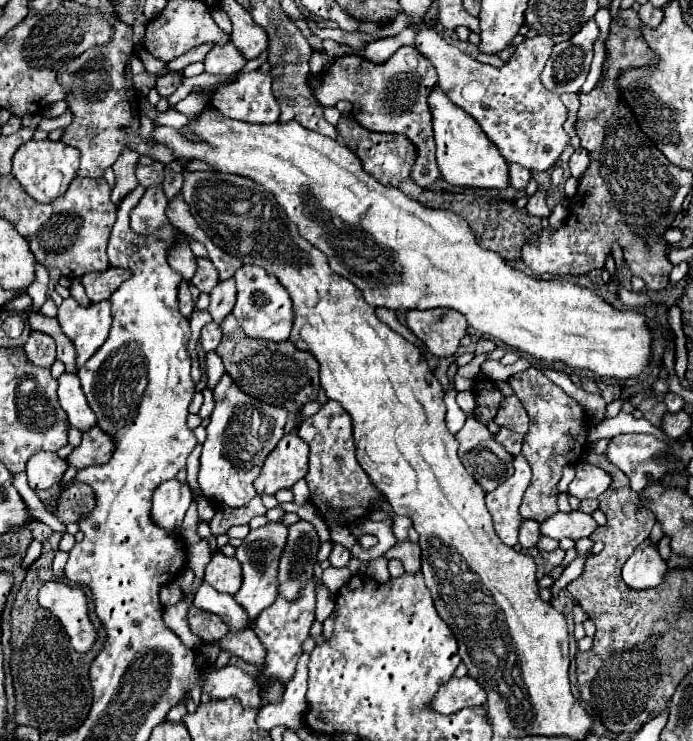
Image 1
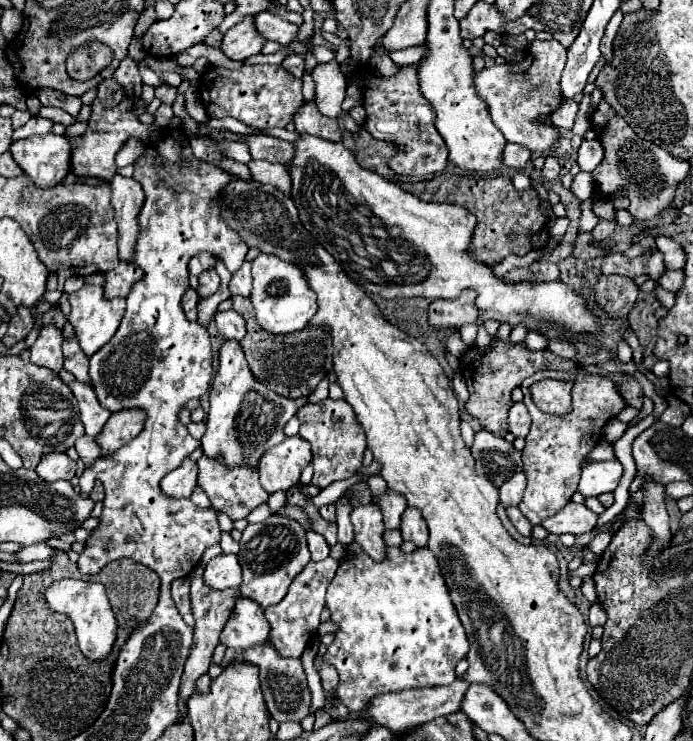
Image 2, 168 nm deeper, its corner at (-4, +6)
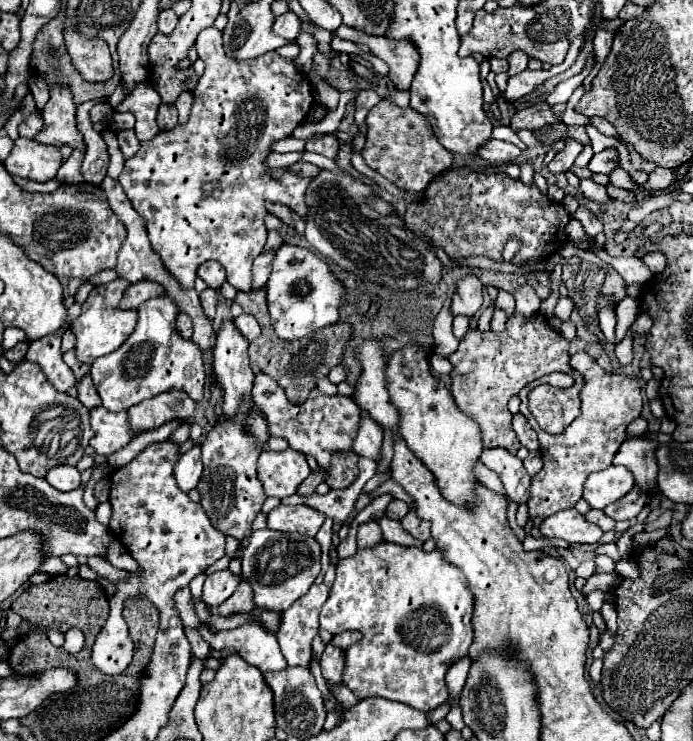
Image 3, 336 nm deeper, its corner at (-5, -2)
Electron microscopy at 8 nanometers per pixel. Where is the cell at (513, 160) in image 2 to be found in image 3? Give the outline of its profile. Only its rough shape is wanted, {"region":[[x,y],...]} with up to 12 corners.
{"region":[[490,140],[480,158],[490,164],[518,160],[522,150],[512,142]]}

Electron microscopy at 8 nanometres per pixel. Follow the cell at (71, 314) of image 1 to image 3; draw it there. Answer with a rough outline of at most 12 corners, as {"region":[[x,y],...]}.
{"region":[[130,282],[100,284],[72,322],[76,358],[92,364],[134,332],[118,308]]}

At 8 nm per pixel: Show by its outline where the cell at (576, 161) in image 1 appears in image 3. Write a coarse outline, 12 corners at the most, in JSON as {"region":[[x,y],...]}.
{"region":[[606,148],[588,164],[590,172],[610,174],[618,166],[618,150]]}

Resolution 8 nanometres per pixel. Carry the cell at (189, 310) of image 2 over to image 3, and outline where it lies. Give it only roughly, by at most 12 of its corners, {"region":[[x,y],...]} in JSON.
{"region":[[184,312],[176,318],[176,332],[184,340],[192,336],[192,320]]}

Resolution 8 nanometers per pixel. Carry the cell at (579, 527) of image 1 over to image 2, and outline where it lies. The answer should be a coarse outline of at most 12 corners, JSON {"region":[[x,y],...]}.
{"region":[[569,502],[543,520],[551,534],[585,534],[595,528],[597,514]]}

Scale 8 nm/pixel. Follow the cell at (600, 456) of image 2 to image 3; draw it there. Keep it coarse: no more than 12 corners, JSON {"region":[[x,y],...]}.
{"region":[[628,438],[612,463],[628,468],[636,486],[656,486],[660,442]]}

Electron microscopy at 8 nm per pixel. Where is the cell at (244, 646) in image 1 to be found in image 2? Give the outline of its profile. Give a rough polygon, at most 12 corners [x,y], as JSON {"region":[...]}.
{"region":[[271,644],[243,652],[259,668],[261,692],[277,722],[309,714],[301,660]]}

